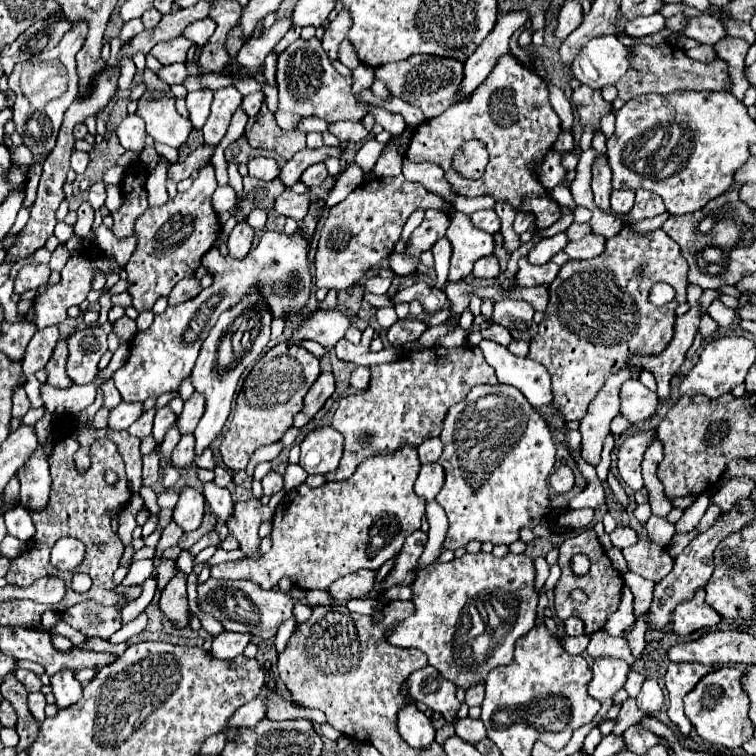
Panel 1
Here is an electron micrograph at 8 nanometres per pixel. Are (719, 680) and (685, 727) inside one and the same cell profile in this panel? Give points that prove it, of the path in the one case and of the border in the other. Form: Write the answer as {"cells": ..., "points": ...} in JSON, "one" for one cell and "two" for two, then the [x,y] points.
{"cells":"two","points":[[693,727],[693,724],[687,719],[684,712],[685,695],[692,691],[705,675],[716,671],[717,667]]}

